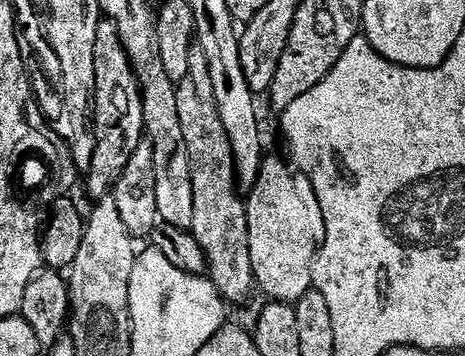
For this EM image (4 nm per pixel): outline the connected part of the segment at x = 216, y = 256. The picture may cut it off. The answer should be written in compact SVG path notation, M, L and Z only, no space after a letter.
M198 45L191 48L189 61L191 62L189 73L176 86L175 92L177 93L177 117L181 117L181 129L185 132L185 149L189 149L189 169L193 173L193 225L190 232L205 253L207 275L211 283L228 304L234 305L234 303L245 302L255 287L255 274L249 257L247 205L237 190L235 158L229 133L225 133L221 113L217 113L217 97L213 97L213 80L209 78L209 61L205 61L205 53L201 53Z

